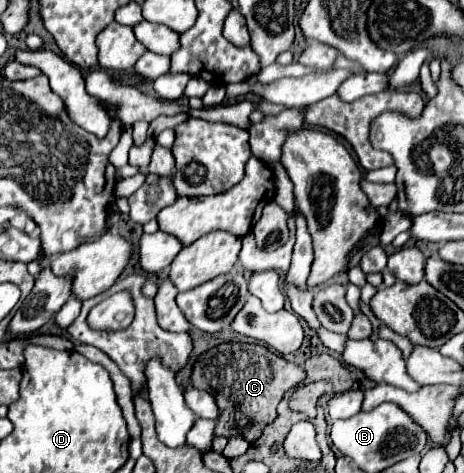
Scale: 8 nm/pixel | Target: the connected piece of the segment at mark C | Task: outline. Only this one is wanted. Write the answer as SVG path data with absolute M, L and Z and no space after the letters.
M225 342L207 352L203 352L191 372L191 382L197 388L207 390L221 414L217 416L215 436L245 436L249 442L255 442L263 428L277 418L277 404L283 394L297 386L305 378L305 370L285 358L277 356L261 344L243 344L243 342Z

